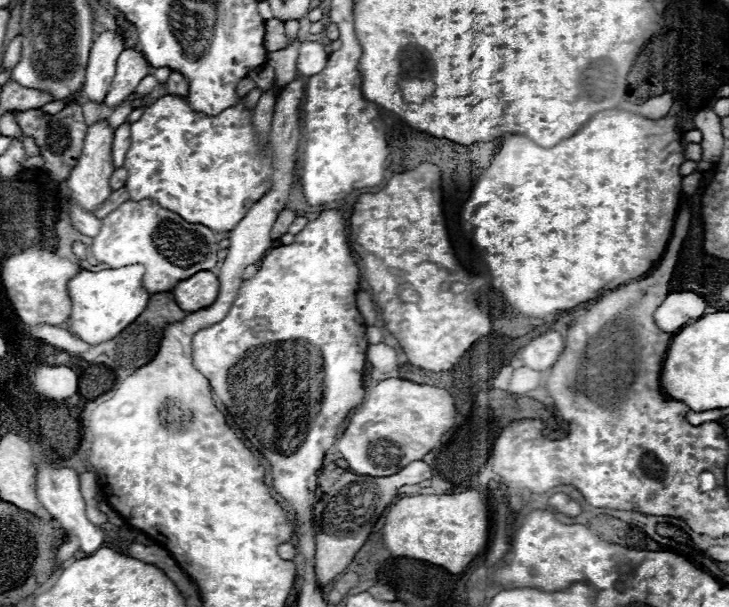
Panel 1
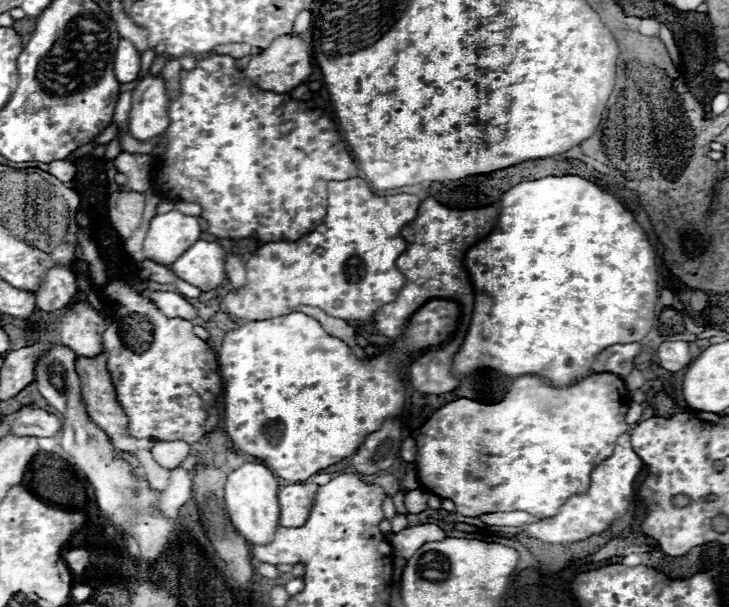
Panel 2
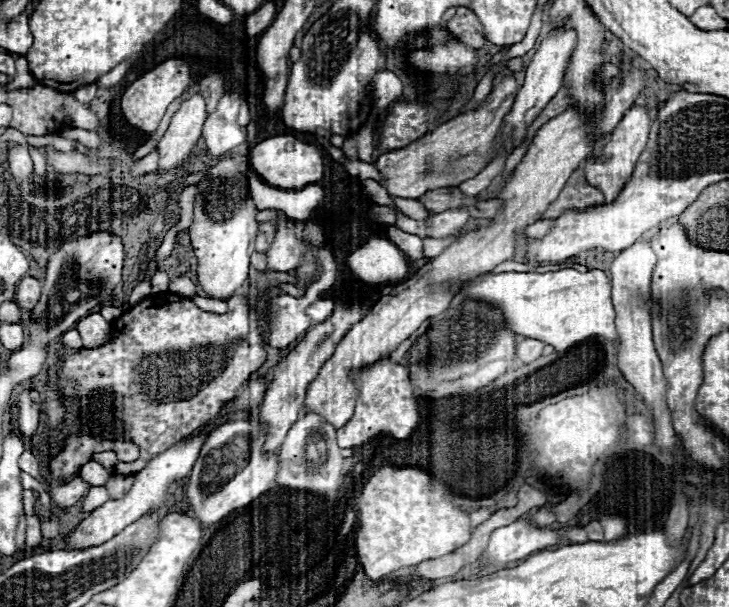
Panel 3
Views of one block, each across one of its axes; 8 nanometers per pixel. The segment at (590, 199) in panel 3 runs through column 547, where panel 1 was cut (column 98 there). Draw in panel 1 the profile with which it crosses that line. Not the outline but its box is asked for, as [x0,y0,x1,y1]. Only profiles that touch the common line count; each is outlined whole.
[96,188,128,218]

